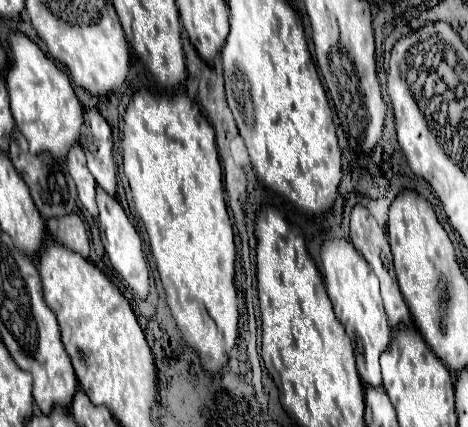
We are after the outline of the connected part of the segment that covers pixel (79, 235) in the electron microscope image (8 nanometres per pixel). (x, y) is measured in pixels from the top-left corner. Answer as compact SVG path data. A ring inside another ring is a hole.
M69 214L59 218L59 230L55 234L59 242L63 242L69 250L81 254L83 258L89 258L91 252L91 240L85 222L77 214Z

